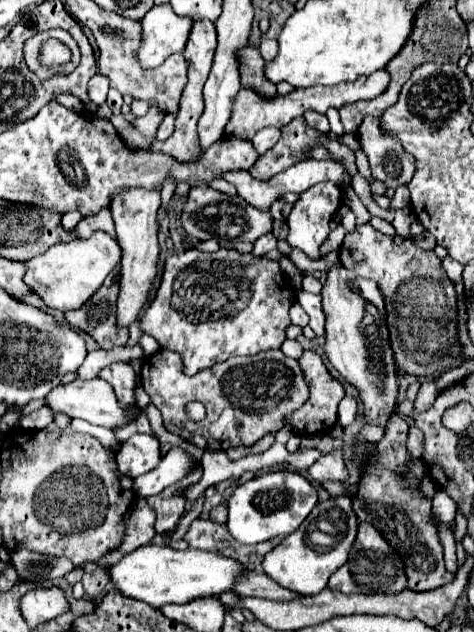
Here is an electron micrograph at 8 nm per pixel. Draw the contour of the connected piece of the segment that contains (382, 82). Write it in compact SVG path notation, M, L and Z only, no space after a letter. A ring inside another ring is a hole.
M375 71L373 75L363 75L355 83L341 83L337 87L309 87L309 89L295 89L289 95L277 95L275 99L265 99L261 95L255 95L255 91L241 89L233 103L233 115L231 123L225 127L227 137L239 137L239 139L253 139L253 135L263 127L283 127L291 119L301 117L307 109L313 109L317 113L325 113L327 109L343 107L347 103L355 103L361 99L375 99L385 91L389 85L389 73L387 71Z

